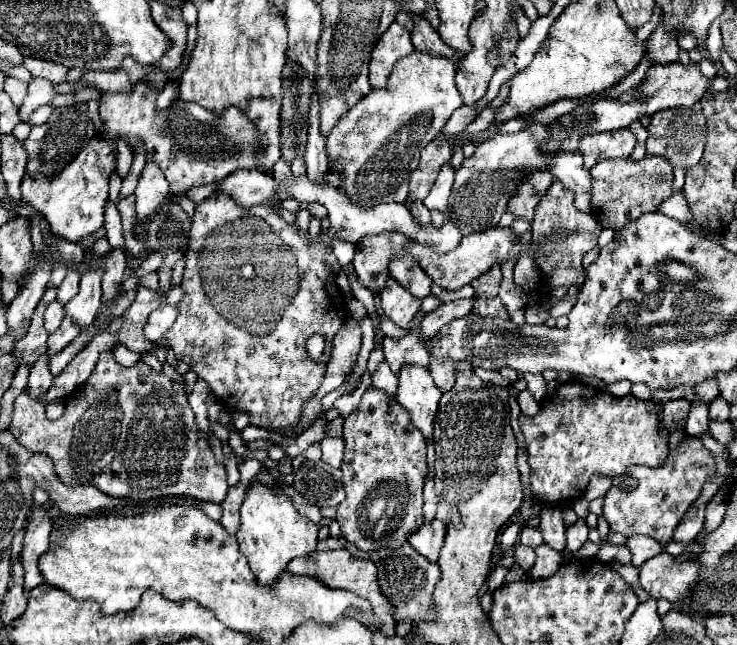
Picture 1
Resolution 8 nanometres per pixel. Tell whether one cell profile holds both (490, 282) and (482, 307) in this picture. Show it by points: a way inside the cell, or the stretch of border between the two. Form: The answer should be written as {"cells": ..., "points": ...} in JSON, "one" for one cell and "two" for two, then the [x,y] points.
{"cells":"two","points":[[476,296],[484,296],[485,298],[490,298],[491,300],[498,298]]}

